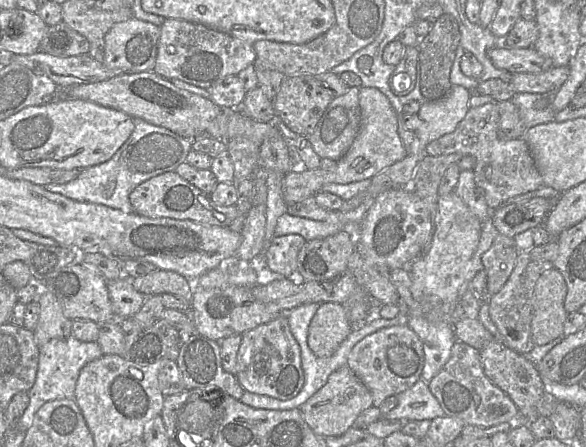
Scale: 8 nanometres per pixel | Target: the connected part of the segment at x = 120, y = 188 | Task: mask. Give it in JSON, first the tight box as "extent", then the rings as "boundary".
{"extent":[45,118,192,214],"boundary":[[[132,118],[134,130],[126,142],[106,162],[81,170],[79,175],[64,184],[47,184],[45,189],[78,202],[106,205],[126,214],[134,213],[129,201],[130,193],[144,181],[175,169],[185,162],[192,150],[192,140],[171,130],[156,126],[140,118]]]}

